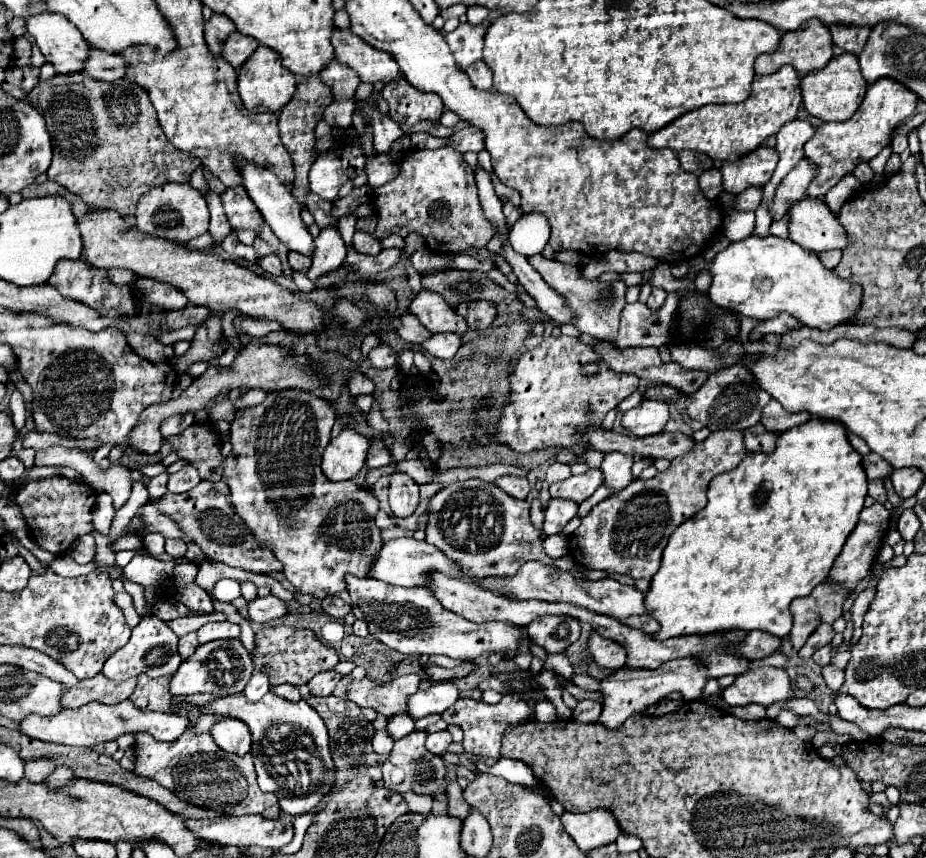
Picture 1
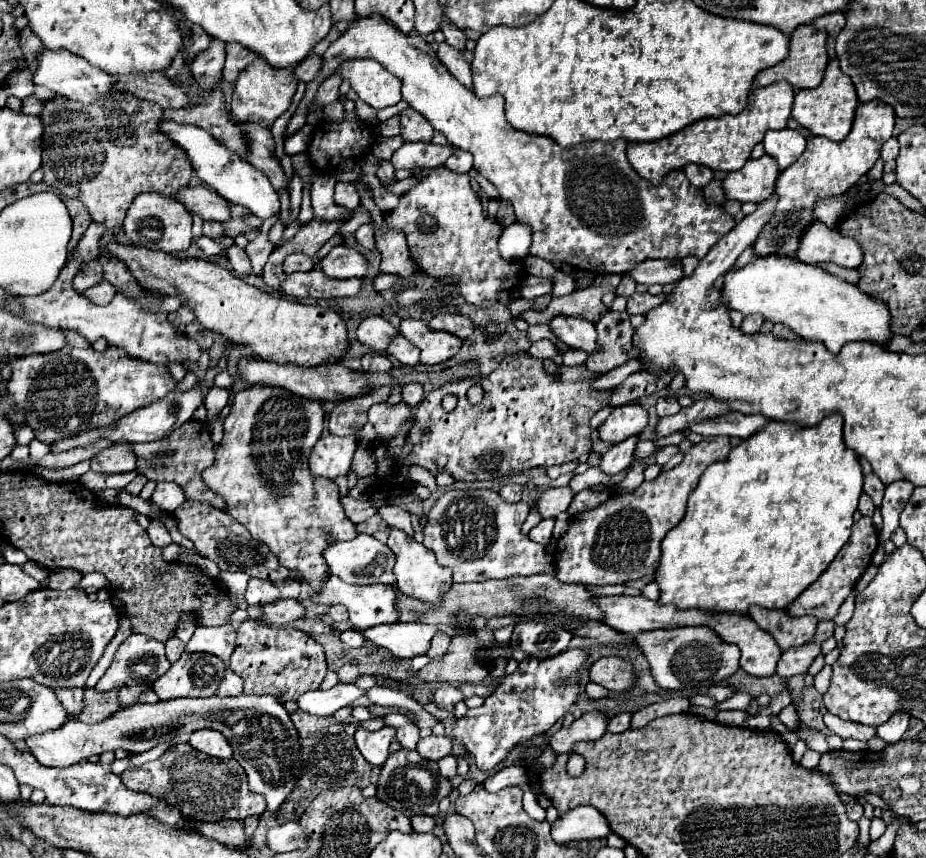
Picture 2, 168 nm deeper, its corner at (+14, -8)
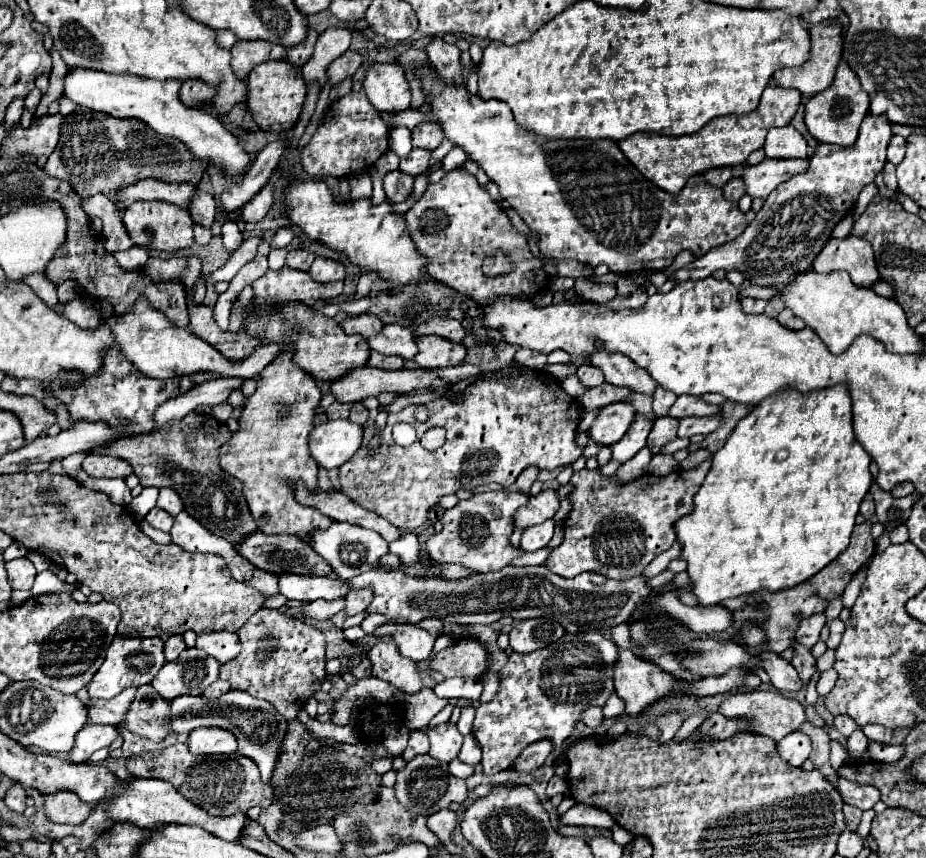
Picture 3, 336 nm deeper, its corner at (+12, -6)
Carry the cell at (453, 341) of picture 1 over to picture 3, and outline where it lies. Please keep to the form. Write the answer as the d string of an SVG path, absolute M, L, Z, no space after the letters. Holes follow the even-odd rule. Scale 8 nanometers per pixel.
M387 324L383 326L383 332L377 334L375 338L367 340L371 350L379 354L397 354L403 358L413 358L417 354L417 344L415 344L415 334L399 324Z

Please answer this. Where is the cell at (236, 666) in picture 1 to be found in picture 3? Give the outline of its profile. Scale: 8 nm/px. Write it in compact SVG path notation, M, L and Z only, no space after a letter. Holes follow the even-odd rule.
M181 654L177 660L167 662L163 670L153 678L151 686L163 698L175 698L183 694L203 694L203 690L219 678L219 662L211 656Z

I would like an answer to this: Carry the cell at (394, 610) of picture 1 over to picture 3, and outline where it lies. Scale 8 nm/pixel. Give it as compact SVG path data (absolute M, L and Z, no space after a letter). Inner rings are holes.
M283 574L279 576L279 592L289 600L337 600L347 596L351 592L351 586L339 578Z

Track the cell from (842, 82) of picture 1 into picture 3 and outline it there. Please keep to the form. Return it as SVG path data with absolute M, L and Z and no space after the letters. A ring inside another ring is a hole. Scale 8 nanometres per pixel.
M841 60L837 66L837 74L835 74L833 84L827 90L811 96L809 102L805 104L805 124L807 124L807 130L819 142L851 146L859 134L861 120L865 118L867 112L869 112L869 96L861 90L857 74L849 70L845 60Z

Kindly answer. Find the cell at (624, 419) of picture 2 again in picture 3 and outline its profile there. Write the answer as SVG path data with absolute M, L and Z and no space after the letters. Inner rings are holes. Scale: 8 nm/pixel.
M615 402L615 404L603 406L601 414L589 428L589 436L597 444L611 446L625 436L635 416L637 416L637 410L629 402Z

